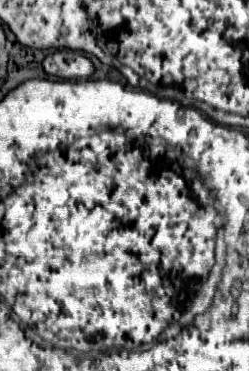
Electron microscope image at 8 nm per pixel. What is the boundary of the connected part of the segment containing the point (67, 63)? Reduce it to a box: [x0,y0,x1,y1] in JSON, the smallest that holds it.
[42,49,94,79]

